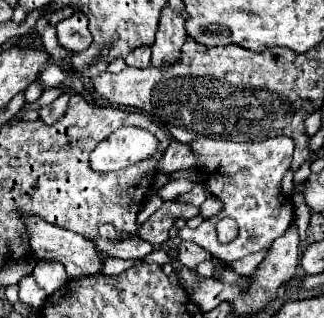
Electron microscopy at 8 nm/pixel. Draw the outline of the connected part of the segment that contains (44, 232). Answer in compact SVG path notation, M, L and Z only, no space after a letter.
M25 215L23 223L27 227L27 235L31 241L31 251L37 259L49 259L49 261L59 261L65 265L69 279L79 279L83 275L95 275L101 271L103 267L103 257L99 257L99 253L95 253L95 245L91 245L89 239L85 239L79 233L61 229L59 225L47 223L45 219L37 217L37 215Z

